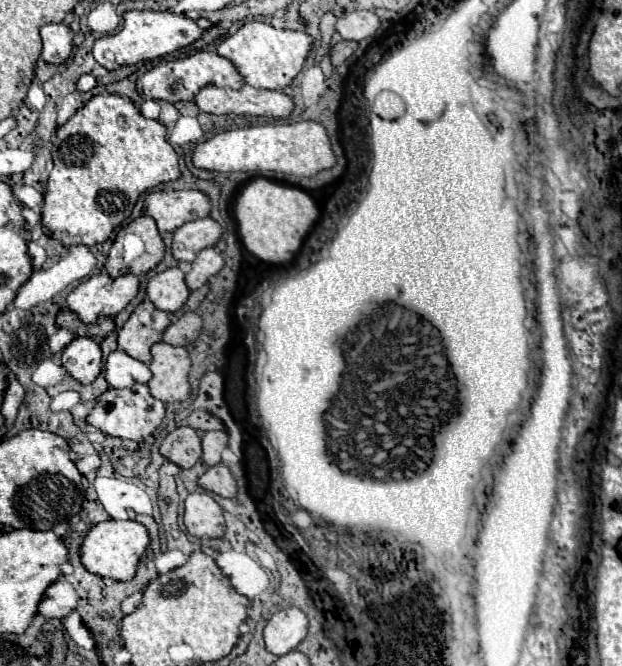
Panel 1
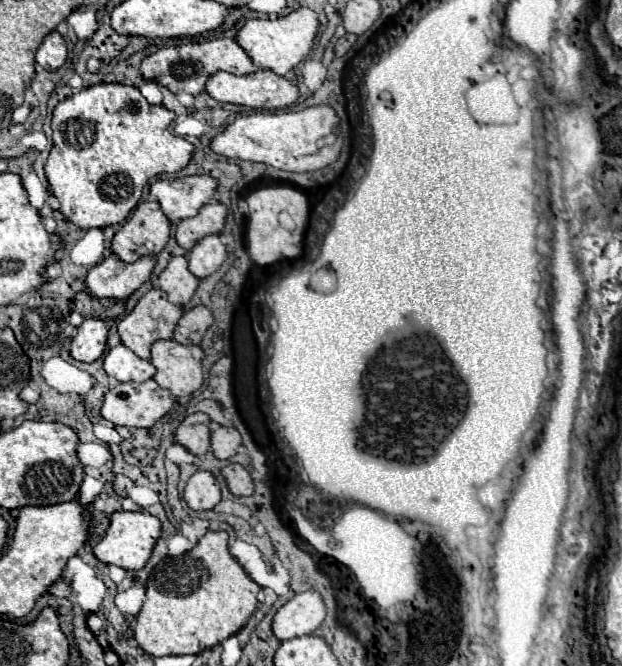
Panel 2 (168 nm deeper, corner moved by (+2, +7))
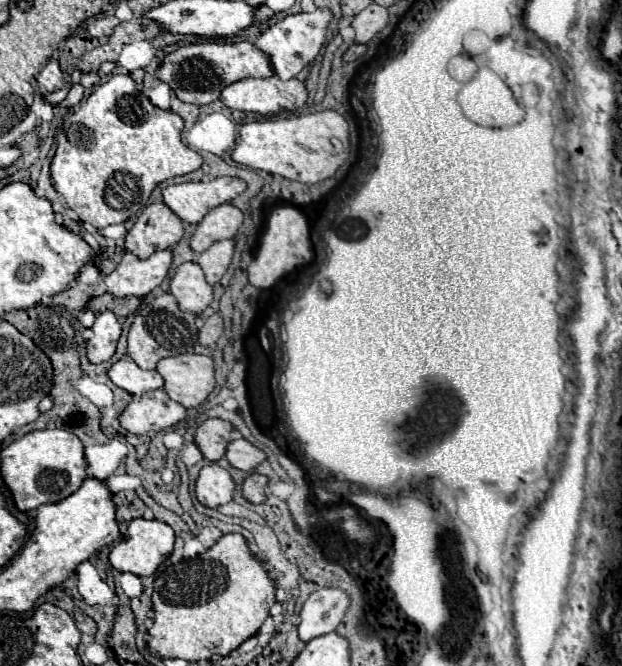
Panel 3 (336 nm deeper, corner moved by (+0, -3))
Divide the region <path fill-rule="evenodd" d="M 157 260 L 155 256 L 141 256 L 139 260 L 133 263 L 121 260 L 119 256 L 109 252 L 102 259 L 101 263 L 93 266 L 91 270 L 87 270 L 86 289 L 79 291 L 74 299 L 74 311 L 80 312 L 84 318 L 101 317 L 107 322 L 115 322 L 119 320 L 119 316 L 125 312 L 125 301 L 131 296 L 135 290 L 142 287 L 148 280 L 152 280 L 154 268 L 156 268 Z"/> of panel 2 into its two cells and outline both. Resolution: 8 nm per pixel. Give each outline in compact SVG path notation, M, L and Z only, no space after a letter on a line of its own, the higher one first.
M109 252L101 263L85 273L86 291L96 298L126 300L144 283L152 280L156 264L153 255L141 256L136 262L128 263Z
M83 289L74 299L74 311L80 312L84 318L101 317L107 322L119 320L119 316L125 312L125 301L114 298L96 298L91 292Z

